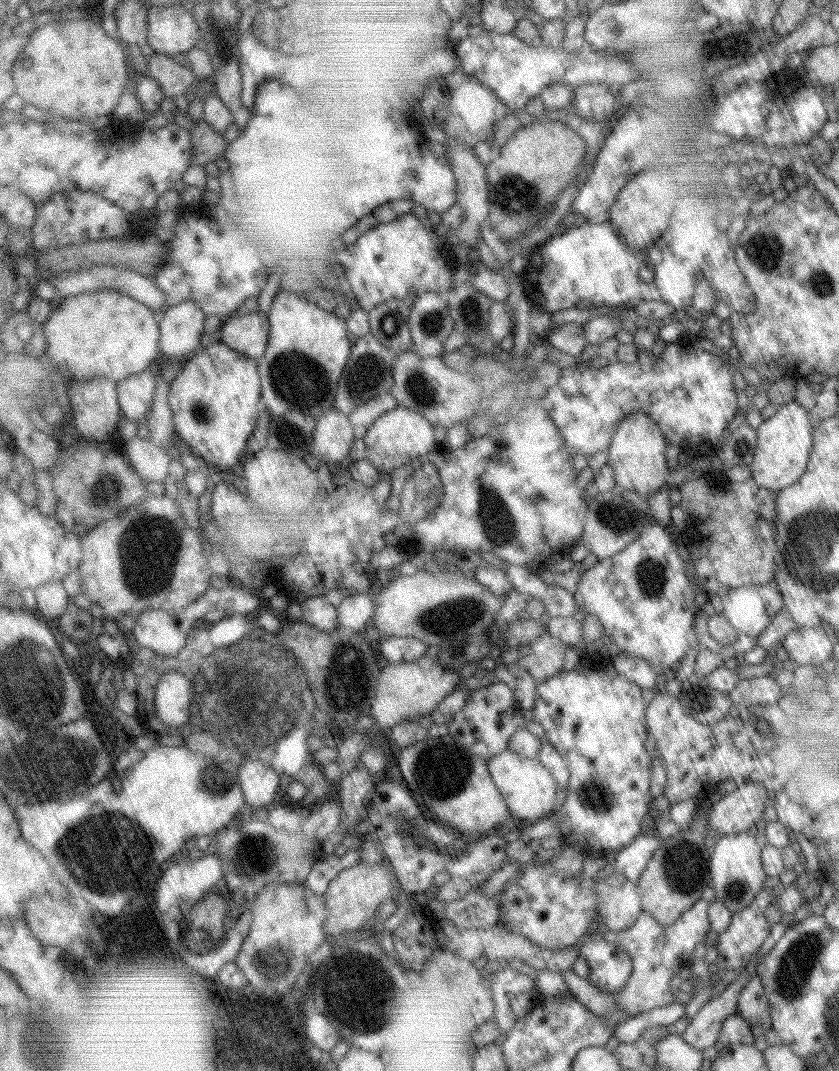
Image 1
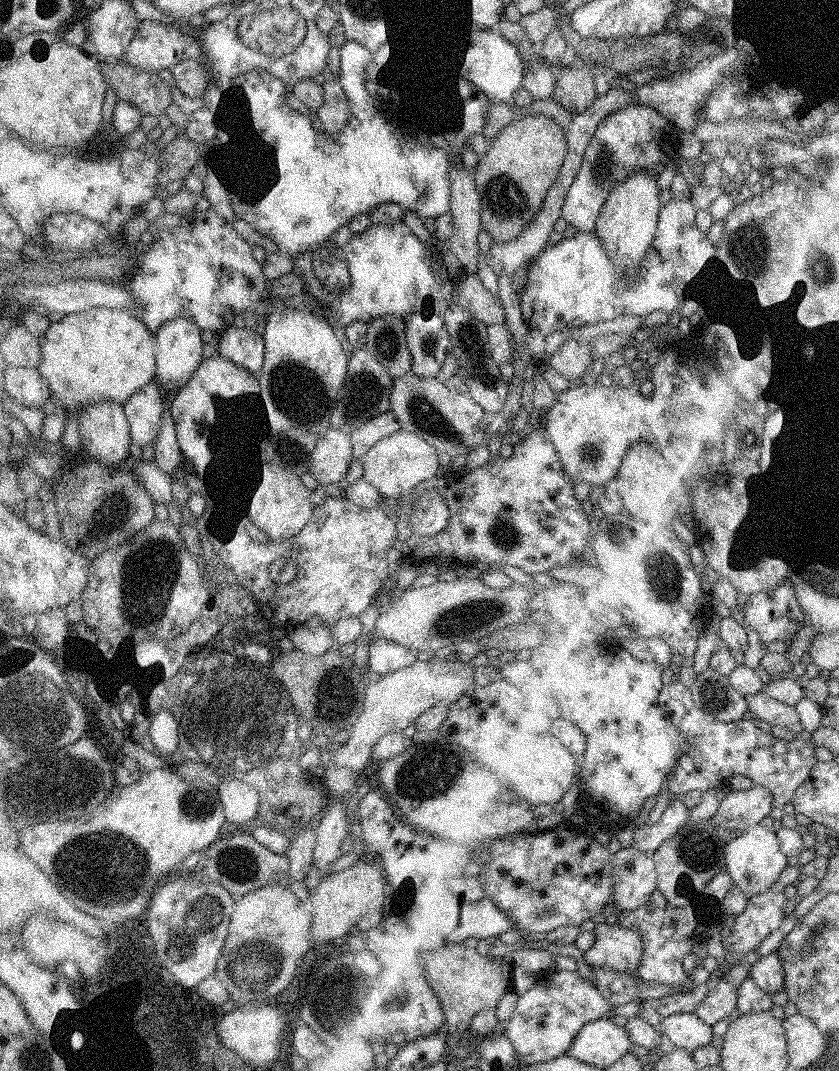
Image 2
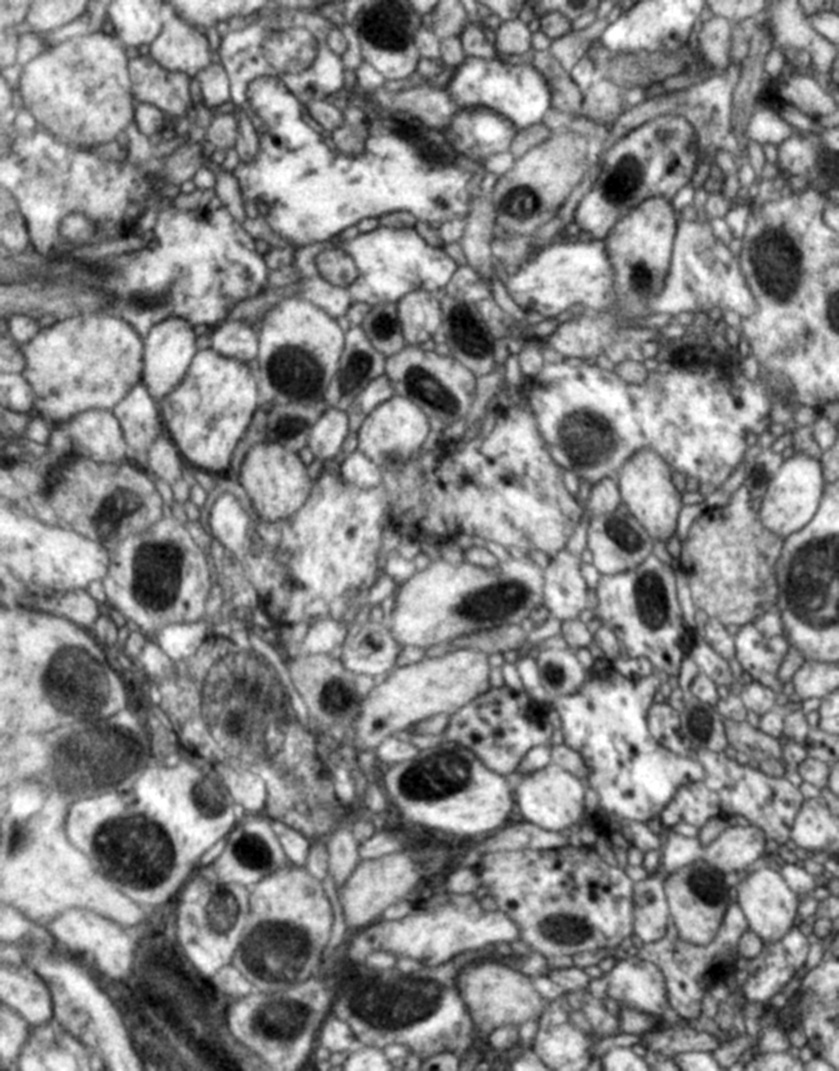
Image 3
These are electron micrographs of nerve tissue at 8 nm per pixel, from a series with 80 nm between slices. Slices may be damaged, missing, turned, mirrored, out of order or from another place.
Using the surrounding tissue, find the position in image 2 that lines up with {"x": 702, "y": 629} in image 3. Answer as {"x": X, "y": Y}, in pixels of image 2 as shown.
{"x": 719, "y": 602}

